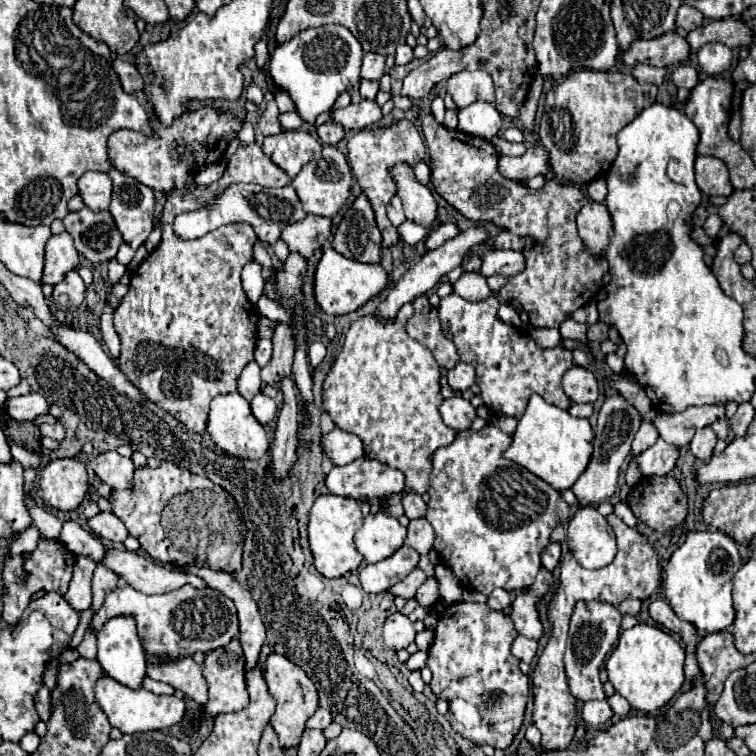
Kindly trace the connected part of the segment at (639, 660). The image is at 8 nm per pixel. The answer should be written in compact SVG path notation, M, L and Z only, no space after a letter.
M638 624L620 634L618 646L606 662L606 672L616 692L626 698L634 710L656 712L684 682L684 648L668 632L656 626Z

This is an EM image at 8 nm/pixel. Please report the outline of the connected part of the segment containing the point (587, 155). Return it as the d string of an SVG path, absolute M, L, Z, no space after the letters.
M574 70L554 82L544 100L538 134L540 142L550 150L556 178L572 184L590 184L594 178L606 176L618 154L616 134L656 100L656 90L654 84L642 86L632 74L622 72Z

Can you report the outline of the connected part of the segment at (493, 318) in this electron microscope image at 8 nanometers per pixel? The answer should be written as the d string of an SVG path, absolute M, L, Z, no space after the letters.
M450 294L440 300L438 318L444 336L456 346L462 362L468 362L476 370L476 384L482 390L482 400L494 414L506 414L516 420L526 410L526 402L532 394L540 394L548 404L562 410L570 408L570 400L560 388L562 374L572 366L572 352L560 346L538 348L528 332L512 328L498 318L498 298L490 296L480 302L468 302L458 294Z

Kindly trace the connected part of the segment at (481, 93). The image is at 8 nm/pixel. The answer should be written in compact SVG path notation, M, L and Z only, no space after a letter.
M462 70L448 78L448 94L456 102L458 108L466 108L472 102L484 100L494 102L494 86L488 72L470 72Z

